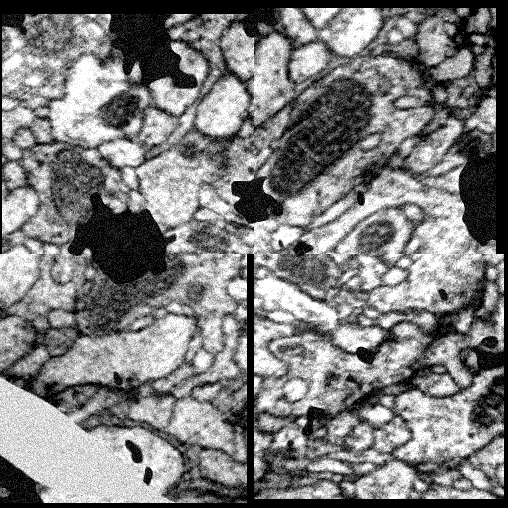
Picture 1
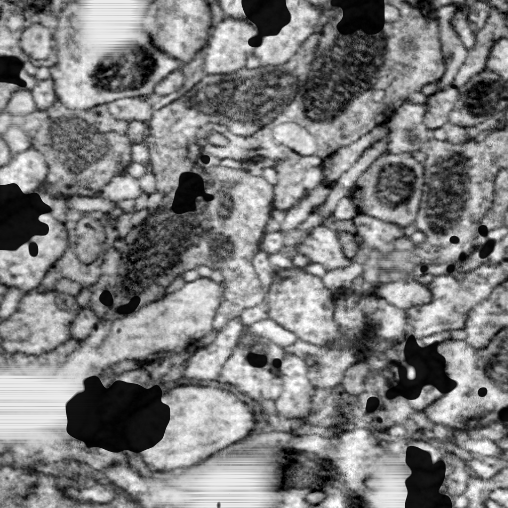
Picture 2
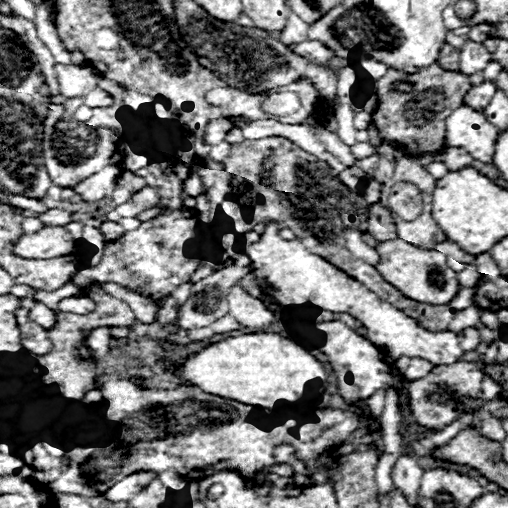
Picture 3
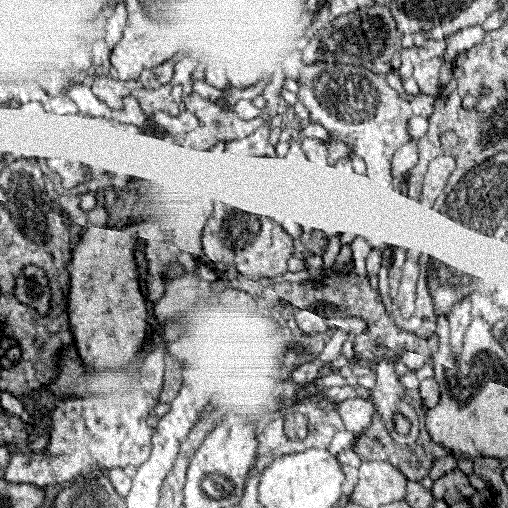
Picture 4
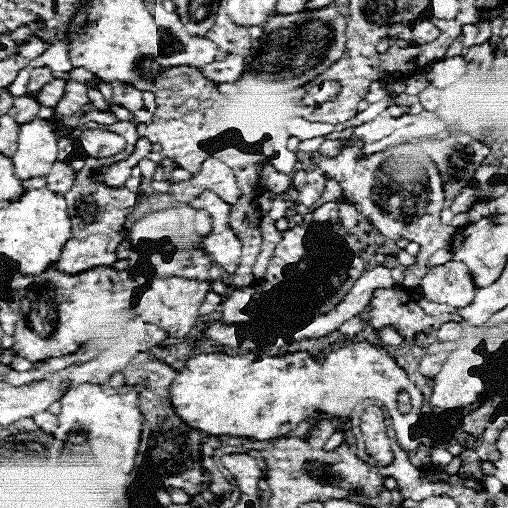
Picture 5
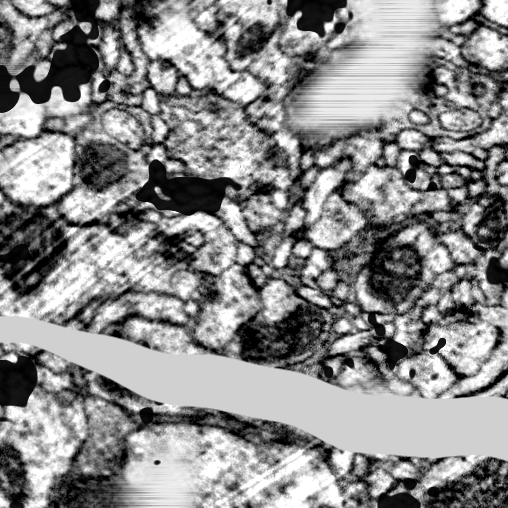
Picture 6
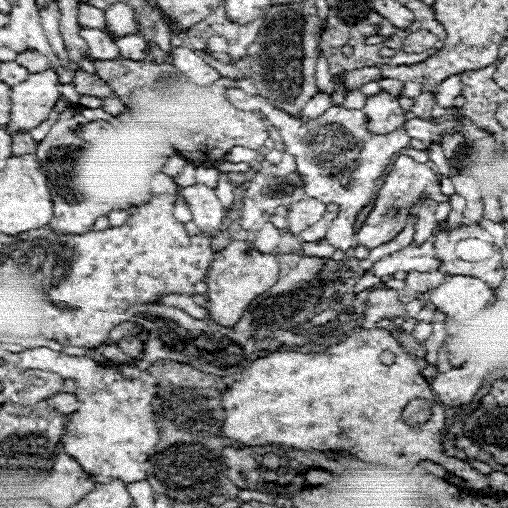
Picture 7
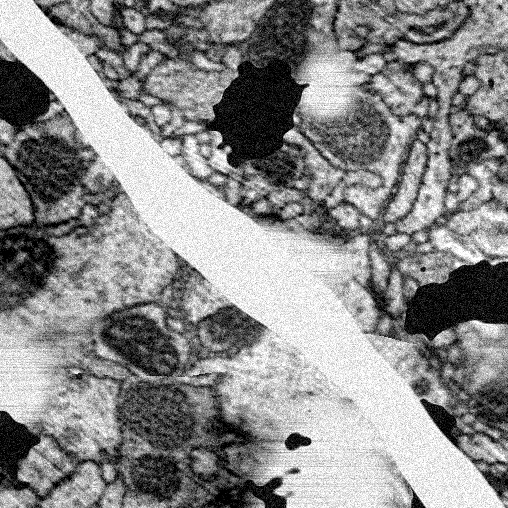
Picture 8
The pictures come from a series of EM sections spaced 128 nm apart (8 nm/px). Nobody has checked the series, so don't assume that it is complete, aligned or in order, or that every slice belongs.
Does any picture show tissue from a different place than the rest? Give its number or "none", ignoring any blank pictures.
none

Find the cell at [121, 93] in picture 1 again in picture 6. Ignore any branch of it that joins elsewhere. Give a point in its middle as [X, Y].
[168, 34]

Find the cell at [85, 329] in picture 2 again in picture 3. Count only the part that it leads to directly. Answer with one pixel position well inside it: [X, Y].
[353, 239]

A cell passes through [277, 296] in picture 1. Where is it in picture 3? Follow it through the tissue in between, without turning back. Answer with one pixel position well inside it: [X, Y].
[144, 199]

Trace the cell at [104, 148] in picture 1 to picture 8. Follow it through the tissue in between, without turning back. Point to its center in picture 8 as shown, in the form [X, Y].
[101, 6]

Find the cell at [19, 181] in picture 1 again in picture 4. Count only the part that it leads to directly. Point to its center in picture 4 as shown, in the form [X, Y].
[420, 497]

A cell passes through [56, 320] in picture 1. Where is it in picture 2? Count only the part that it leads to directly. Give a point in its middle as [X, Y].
[68, 287]

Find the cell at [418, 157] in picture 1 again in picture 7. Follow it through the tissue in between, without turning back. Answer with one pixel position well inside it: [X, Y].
[477, 11]

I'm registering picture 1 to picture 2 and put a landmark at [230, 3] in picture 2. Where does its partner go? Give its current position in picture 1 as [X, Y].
[238, 50]

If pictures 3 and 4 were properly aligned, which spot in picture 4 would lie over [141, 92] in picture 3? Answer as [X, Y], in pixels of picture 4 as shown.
[417, 137]

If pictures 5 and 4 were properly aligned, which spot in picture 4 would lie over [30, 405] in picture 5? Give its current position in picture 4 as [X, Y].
[138, 496]

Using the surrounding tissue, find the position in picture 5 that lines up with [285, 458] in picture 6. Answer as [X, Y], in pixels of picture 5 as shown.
[343, 351]

